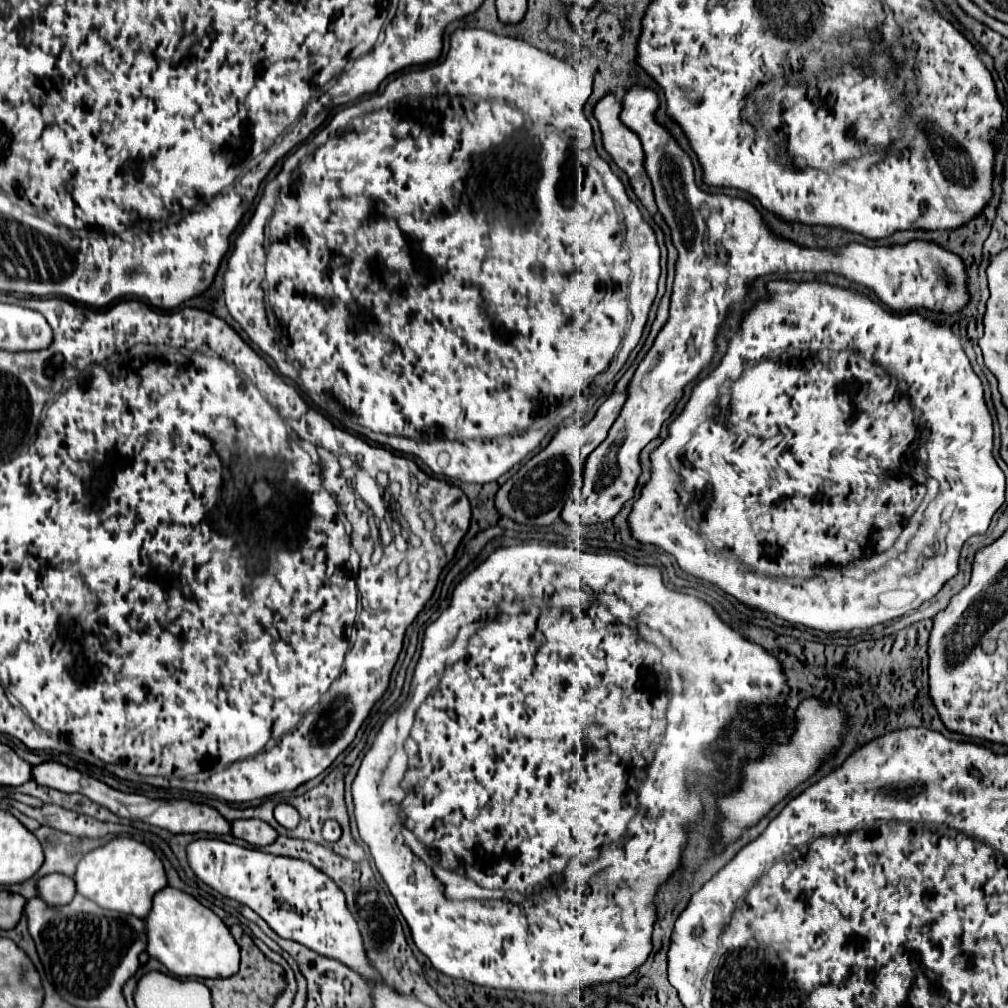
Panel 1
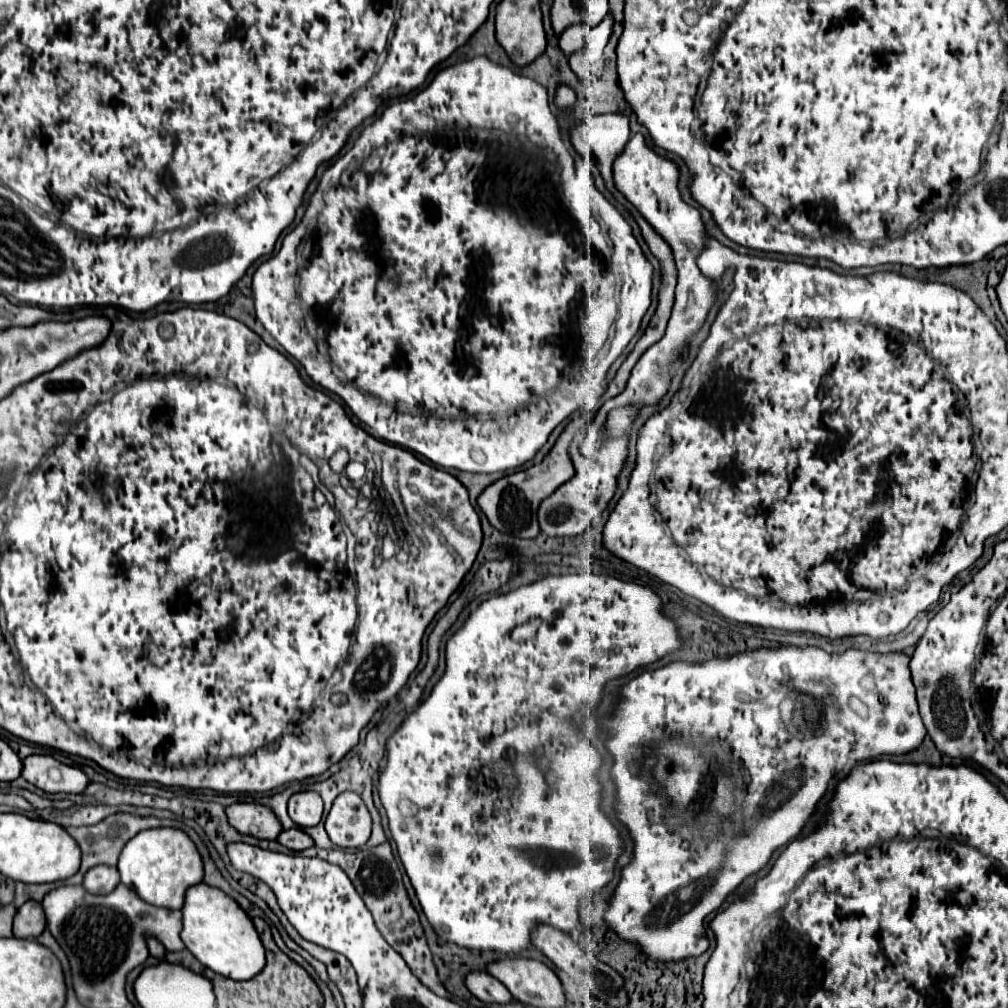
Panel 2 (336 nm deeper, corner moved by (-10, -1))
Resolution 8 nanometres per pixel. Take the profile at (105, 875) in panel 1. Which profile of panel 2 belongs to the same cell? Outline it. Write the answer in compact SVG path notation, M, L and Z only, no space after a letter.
M157 827L137 833L123 847L117 869L121 873L121 883L133 889L143 901L167 909L181 909L185 891L203 881L203 861L195 843L185 831L175 827Z

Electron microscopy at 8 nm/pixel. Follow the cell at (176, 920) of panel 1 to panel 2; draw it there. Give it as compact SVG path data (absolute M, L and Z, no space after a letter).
M197 883L187 889L183 905L185 947L209 969L229 979L253 979L265 967L265 949L249 915L221 889Z

